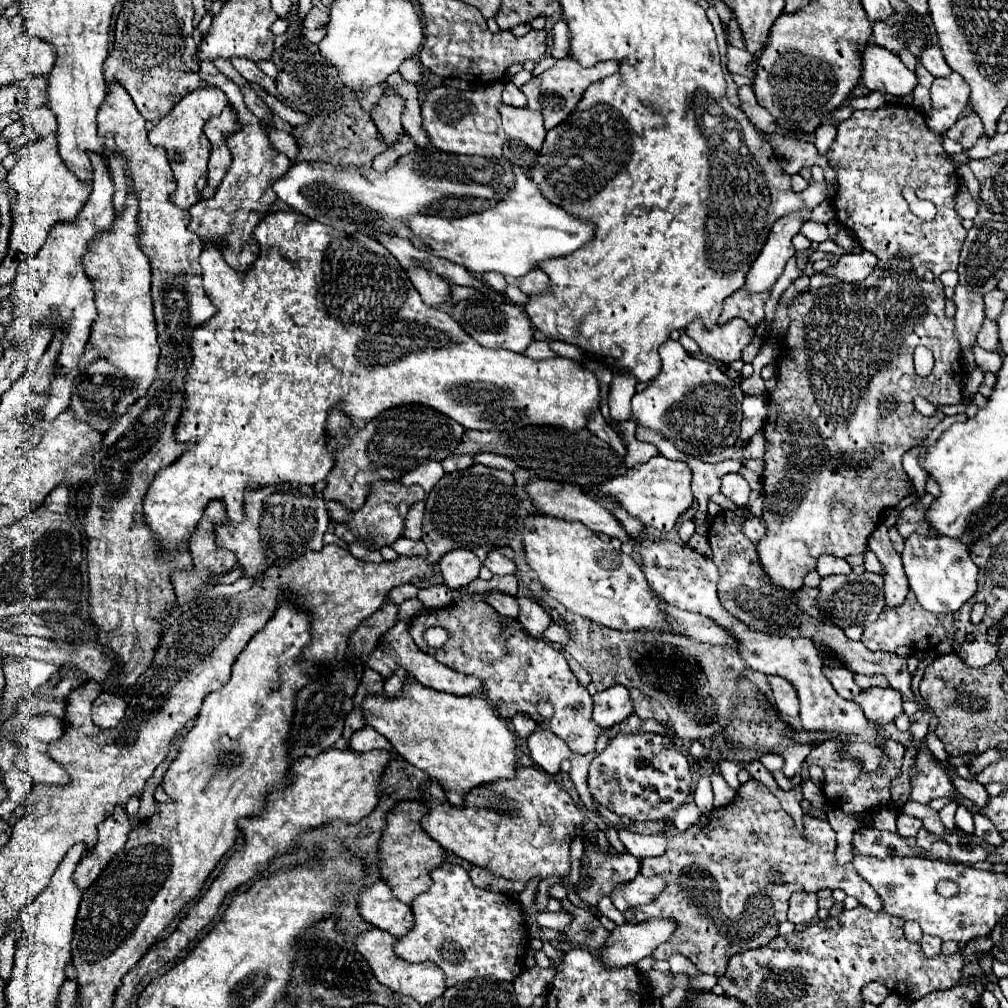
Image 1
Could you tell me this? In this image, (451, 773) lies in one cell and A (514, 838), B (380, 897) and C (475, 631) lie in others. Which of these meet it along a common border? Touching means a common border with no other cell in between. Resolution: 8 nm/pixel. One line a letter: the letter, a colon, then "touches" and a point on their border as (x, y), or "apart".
A: touches (470, 789)
B: apart
C: touches (494, 708)

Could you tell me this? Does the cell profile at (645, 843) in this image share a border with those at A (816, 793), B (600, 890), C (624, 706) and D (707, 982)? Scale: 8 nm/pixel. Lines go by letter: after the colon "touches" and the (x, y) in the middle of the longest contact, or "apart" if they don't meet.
A: apart
B: touches (633, 854)
C: apart
D: apart

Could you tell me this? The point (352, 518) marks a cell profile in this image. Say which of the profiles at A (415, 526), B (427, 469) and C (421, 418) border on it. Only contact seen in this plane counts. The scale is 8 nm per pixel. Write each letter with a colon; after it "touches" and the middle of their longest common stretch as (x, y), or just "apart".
A: touches (407, 515)
B: touches (412, 484)
C: touches (365, 499)

